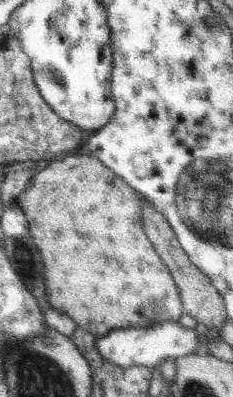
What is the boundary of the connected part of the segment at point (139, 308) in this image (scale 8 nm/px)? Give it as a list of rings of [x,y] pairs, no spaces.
[[[70,153],[56,160],[47,161],[44,164],[43,170],[33,176],[29,187],[18,196],[17,205],[20,206],[20,210],[26,215],[29,222],[29,230],[31,230],[31,234],[35,238],[35,244],[39,246],[39,252],[41,252],[41,256],[45,260],[45,270],[47,270],[45,276],[53,276],[53,278],[47,278],[47,292],[51,292],[49,304],[53,308],[65,312],[67,316],[75,316],[73,322],[77,322],[79,327],[85,328],[91,334],[98,335],[99,337],[109,334],[113,329],[124,329],[127,327],[149,328],[165,321],[178,321],[184,314],[179,291],[170,271],[167,269],[167,265],[161,260],[159,255],[155,254],[151,242],[145,238],[145,230],[143,230],[144,227],[141,224],[144,208],[141,196],[141,193],[138,193],[134,188],[125,184],[125,181],[121,177],[118,177],[112,170],[109,170],[99,159],[91,154],[81,153]]]

